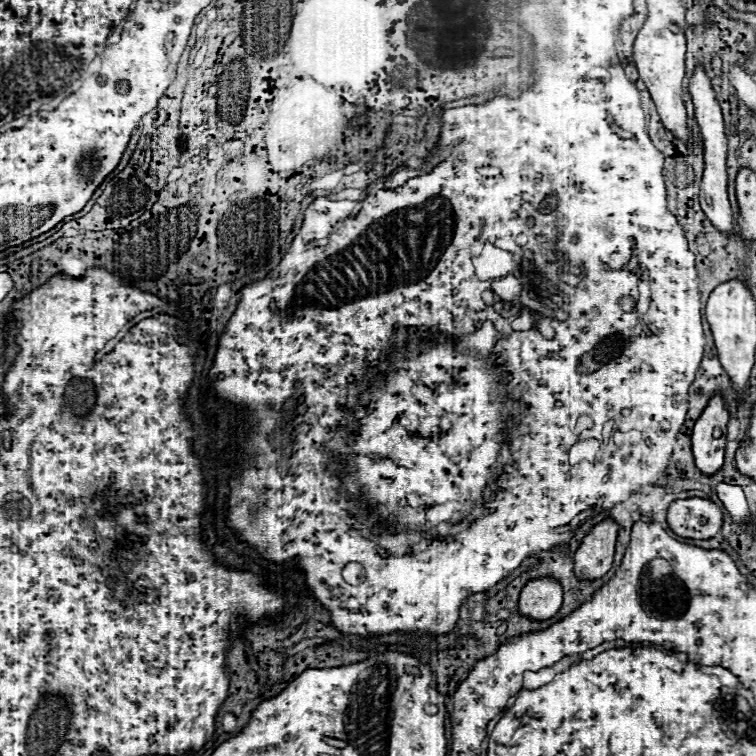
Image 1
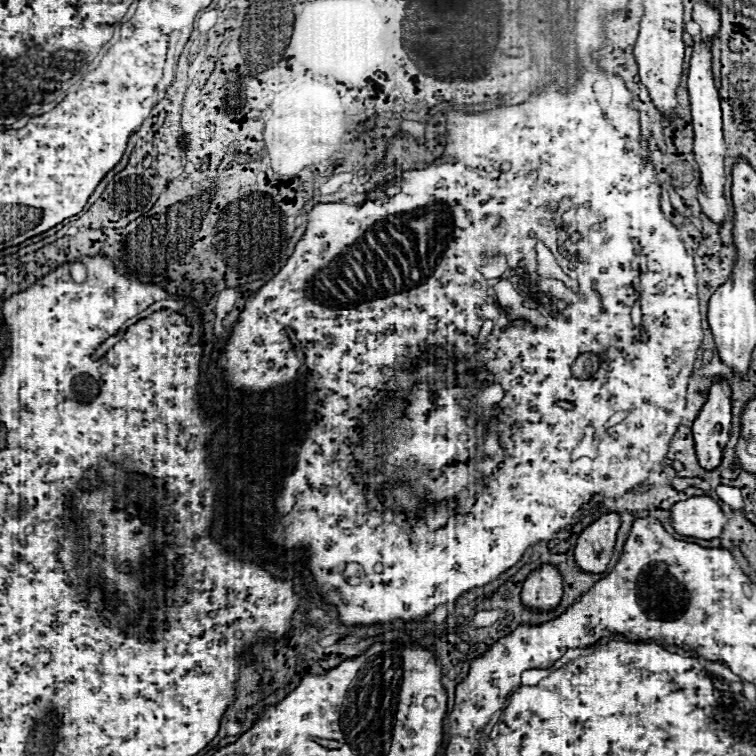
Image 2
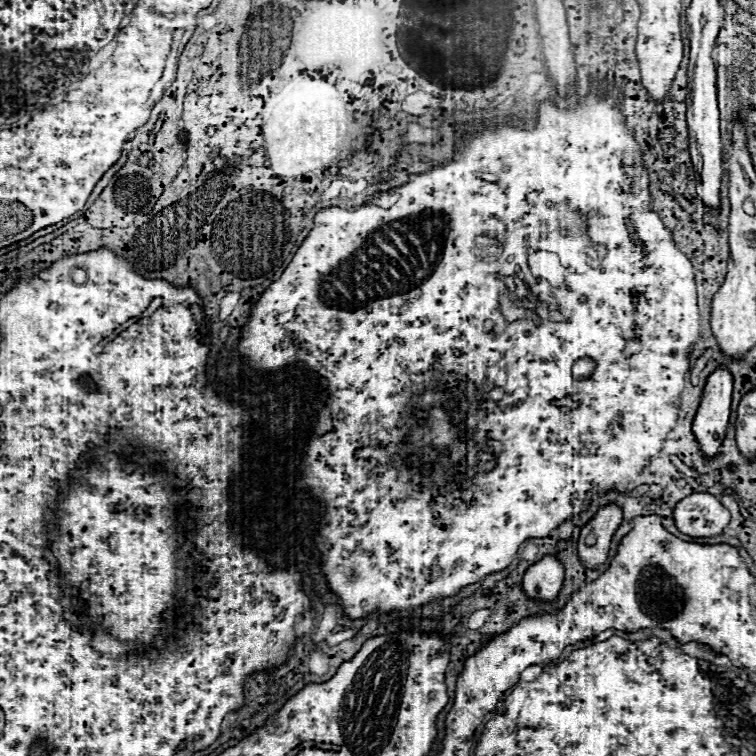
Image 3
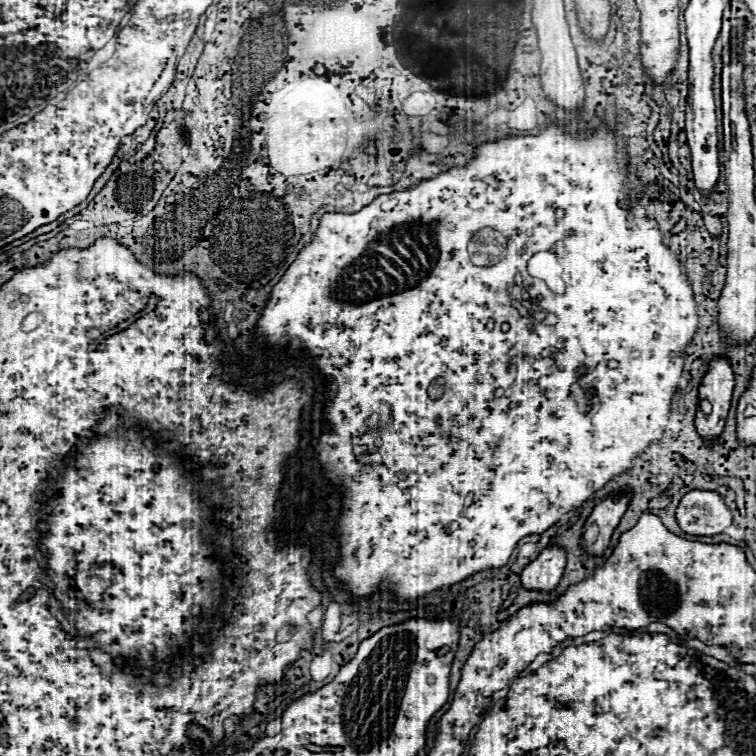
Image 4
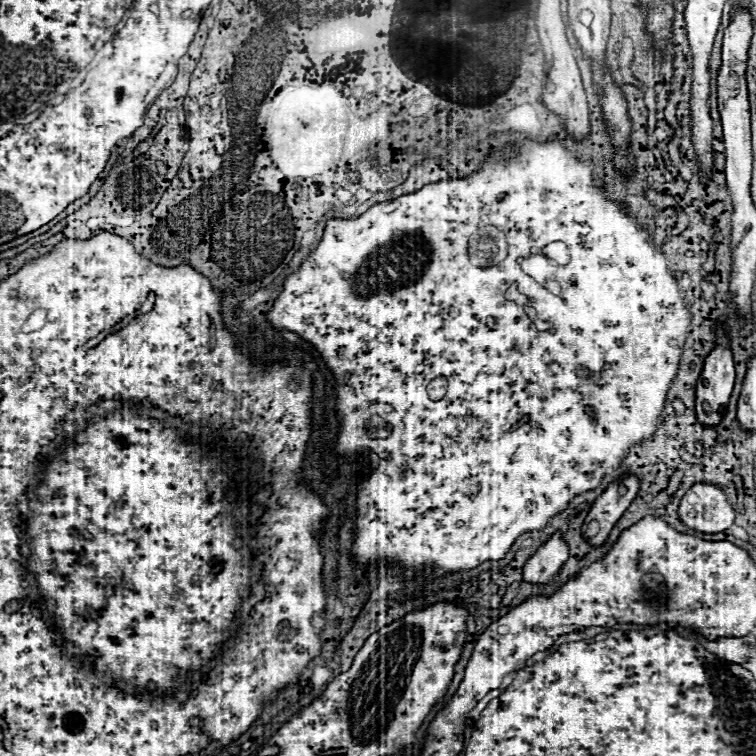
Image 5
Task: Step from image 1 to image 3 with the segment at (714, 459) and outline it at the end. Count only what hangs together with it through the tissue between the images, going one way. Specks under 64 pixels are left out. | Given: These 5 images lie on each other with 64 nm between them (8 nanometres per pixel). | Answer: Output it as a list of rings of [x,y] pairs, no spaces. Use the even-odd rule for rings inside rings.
[[[718,366],[708,378],[702,392],[700,408],[694,418],[694,434],[700,440],[700,448],[706,456],[716,456],[730,418],[730,400],[732,400],[732,374]]]

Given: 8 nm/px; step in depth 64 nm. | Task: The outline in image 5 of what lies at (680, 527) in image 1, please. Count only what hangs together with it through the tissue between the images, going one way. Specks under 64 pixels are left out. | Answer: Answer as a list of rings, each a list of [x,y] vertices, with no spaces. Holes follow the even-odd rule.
[[[696,482],[696,490],[684,494],[684,506],[678,508],[680,520],[698,532],[718,534],[734,524],[734,508],[724,490],[716,484]]]

